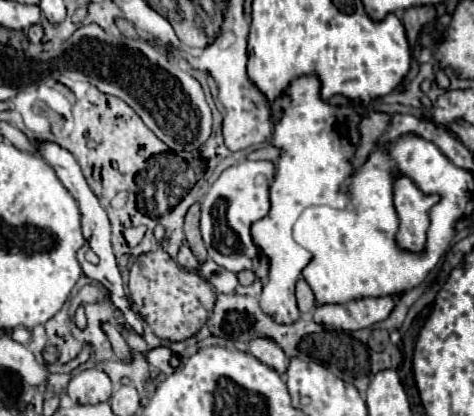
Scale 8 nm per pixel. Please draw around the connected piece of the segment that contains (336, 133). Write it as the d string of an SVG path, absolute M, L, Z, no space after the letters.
M299 77L287 89L289 107L285 107L273 131L273 143L283 155L277 161L277 175L271 183L271 209L263 219L253 223L253 241L271 265L269 281L263 285L261 293L261 309L281 325L291 325L301 315L295 301L295 281L311 261L311 253L297 245L291 235L297 217L311 205L353 209L351 201L339 193L339 185L353 173L351 157L359 145L362 116L352 105L331 110L331 105L319 97L319 89L317 77Z

